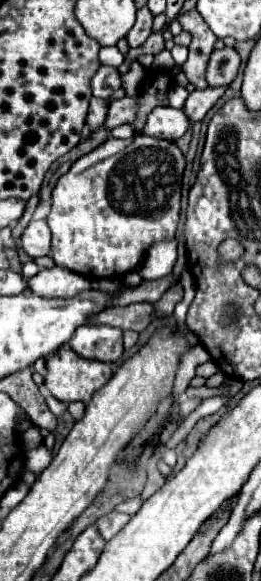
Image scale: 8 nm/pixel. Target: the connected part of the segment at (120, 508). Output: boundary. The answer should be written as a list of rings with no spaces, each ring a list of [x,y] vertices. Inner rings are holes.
[[[135,497],[135,499],[131,499],[131,501],[125,501],[125,503],[117,505],[115,511],[117,511],[117,513],[129,513],[129,515],[135,515],[135,513],[139,511],[139,507],[141,507],[141,497]]]

